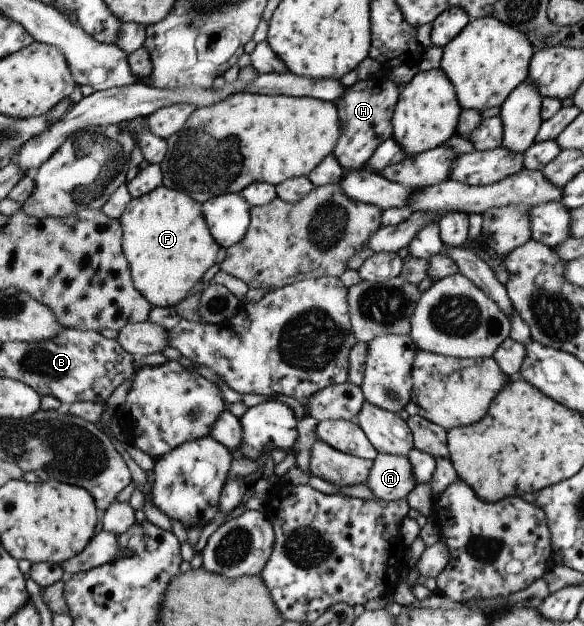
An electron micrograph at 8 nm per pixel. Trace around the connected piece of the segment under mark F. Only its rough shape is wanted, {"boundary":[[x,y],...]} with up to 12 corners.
{"boundary":[[130,198],[121,250],[136,291],[170,308],[214,265],[201,203]]}

